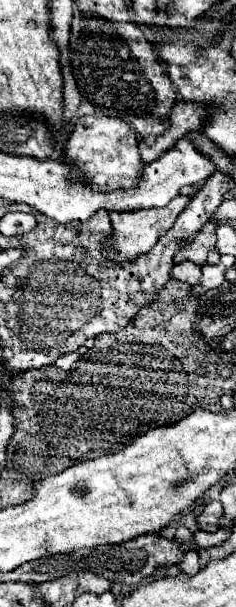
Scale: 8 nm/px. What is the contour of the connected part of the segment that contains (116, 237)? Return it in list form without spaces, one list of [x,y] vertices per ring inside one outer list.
[[[178,195],[162,209],[142,209],[142,211],[130,211],[130,213],[128,211],[126,213],[110,213],[112,233],[102,241],[100,253],[108,261],[112,261],[112,263],[128,263],[128,261],[138,259],[138,255],[150,251],[154,247],[154,243],[174,225],[176,217],[184,211],[188,201],[190,199],[186,195]]]

